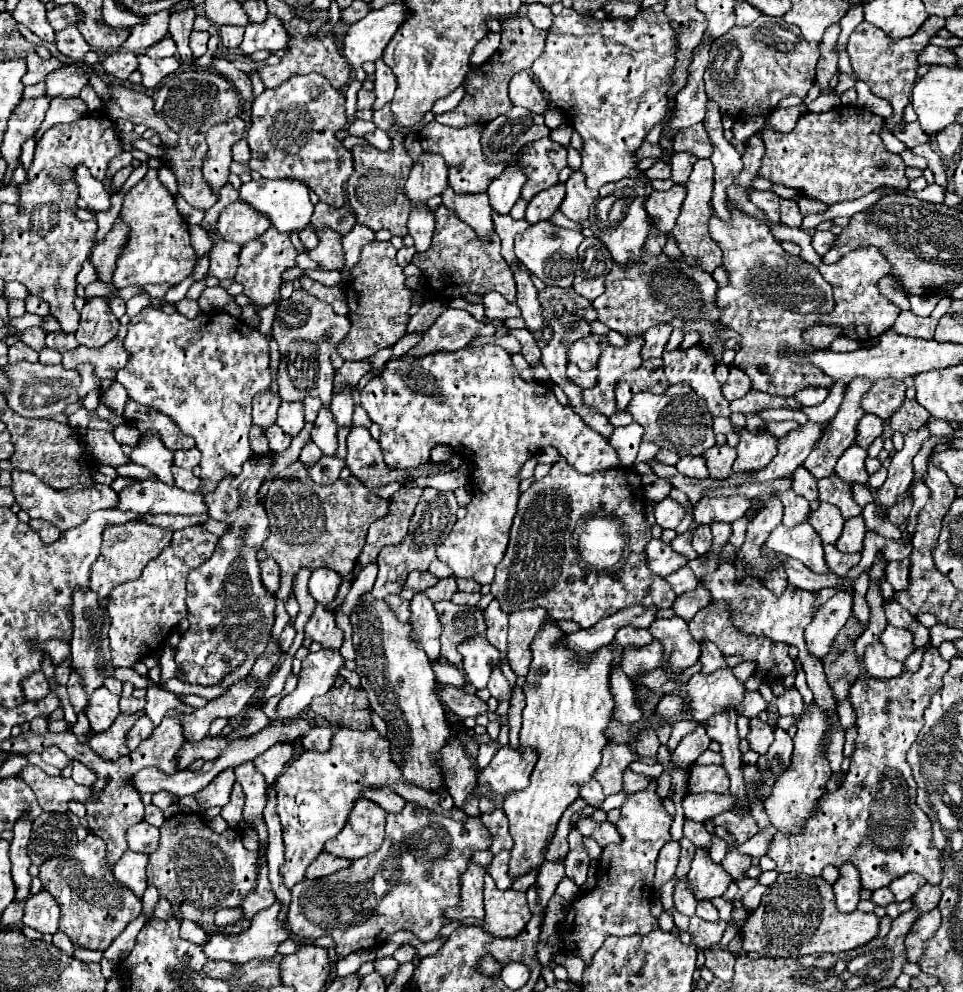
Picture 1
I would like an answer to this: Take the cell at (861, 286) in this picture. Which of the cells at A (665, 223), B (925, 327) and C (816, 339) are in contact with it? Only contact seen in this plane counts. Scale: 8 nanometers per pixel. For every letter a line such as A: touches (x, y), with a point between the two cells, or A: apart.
A: apart
B: touches (895, 320)
C: touches (831, 325)

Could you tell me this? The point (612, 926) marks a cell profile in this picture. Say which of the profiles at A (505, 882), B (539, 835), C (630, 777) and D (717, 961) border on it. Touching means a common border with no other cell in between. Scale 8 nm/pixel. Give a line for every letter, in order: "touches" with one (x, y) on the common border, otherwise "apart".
A: apart
B: apart
C: touches (641, 789)
D: apart

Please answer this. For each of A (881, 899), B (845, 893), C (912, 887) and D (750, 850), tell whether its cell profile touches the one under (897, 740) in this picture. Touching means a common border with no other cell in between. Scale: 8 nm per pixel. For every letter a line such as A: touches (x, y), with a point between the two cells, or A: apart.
A: touches (879, 888)
B: touches (857, 871)
C: touches (907, 874)
D: touches (770, 843)

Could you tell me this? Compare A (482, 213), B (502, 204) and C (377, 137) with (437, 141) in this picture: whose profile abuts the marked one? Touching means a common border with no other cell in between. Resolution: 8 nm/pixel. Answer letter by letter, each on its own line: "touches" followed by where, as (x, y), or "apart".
A: touches (465, 194)
B: touches (495, 178)
C: apart

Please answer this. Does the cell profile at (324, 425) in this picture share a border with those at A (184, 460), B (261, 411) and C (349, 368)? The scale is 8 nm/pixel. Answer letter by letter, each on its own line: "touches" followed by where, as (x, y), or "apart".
A: apart
B: apart
C: apart

